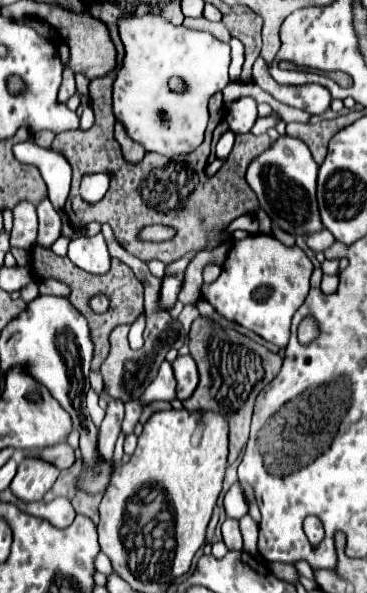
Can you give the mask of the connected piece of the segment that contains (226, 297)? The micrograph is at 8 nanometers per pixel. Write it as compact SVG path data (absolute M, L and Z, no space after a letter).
M249 235L233 245L219 279L211 285L203 285L203 295L223 317L245 325L265 341L285 347L293 313L303 305L309 293L311 269L313 263L297 245L287 247L273 235L265 235L265 247L261 249L261 235Z

